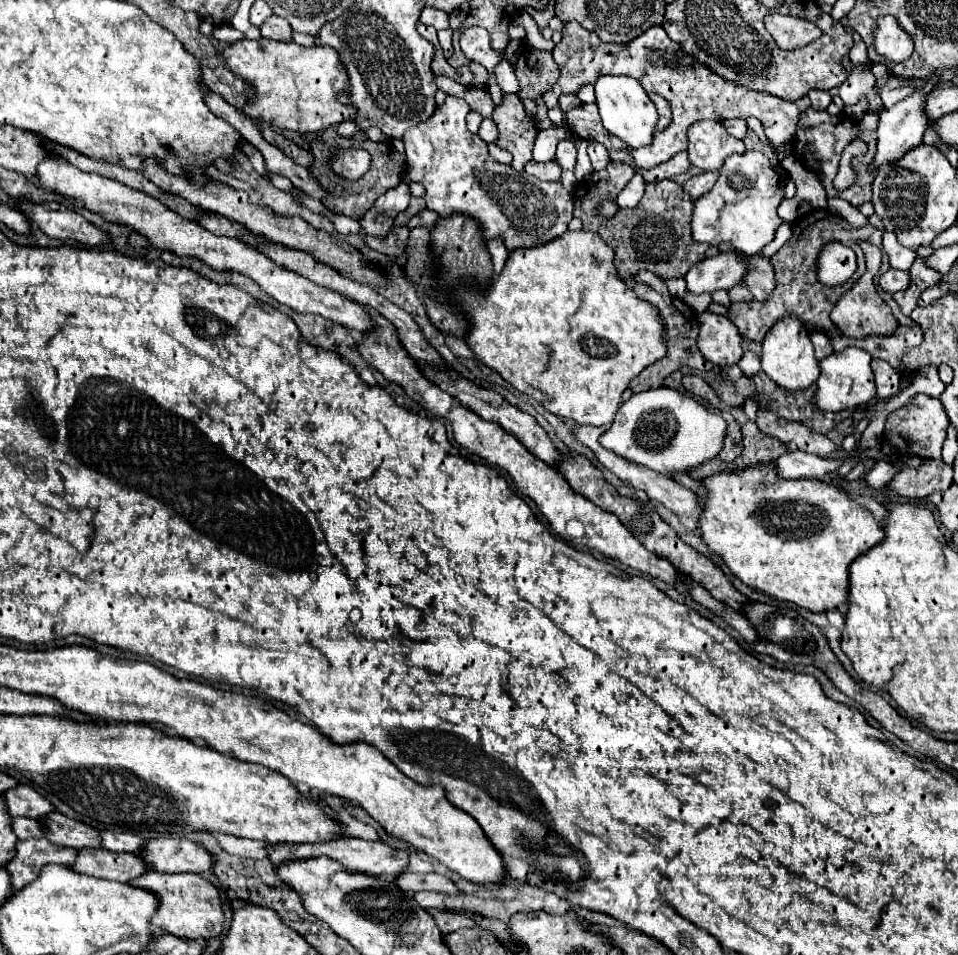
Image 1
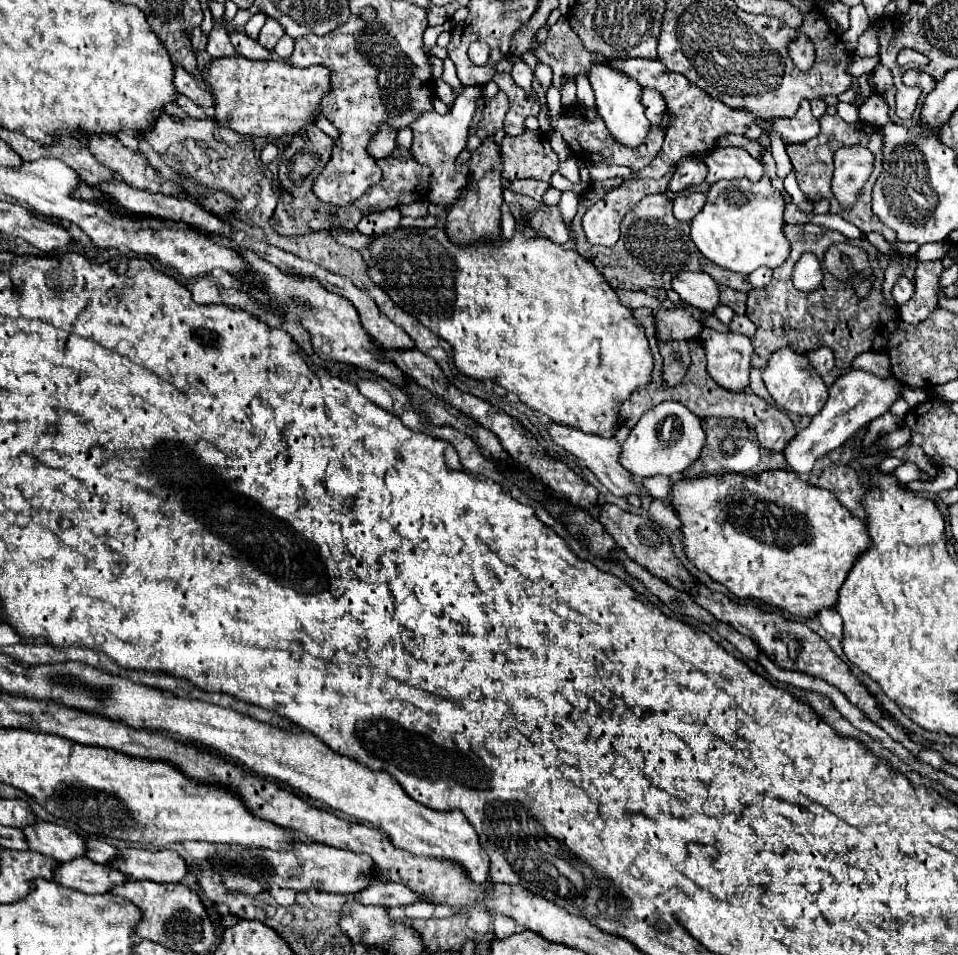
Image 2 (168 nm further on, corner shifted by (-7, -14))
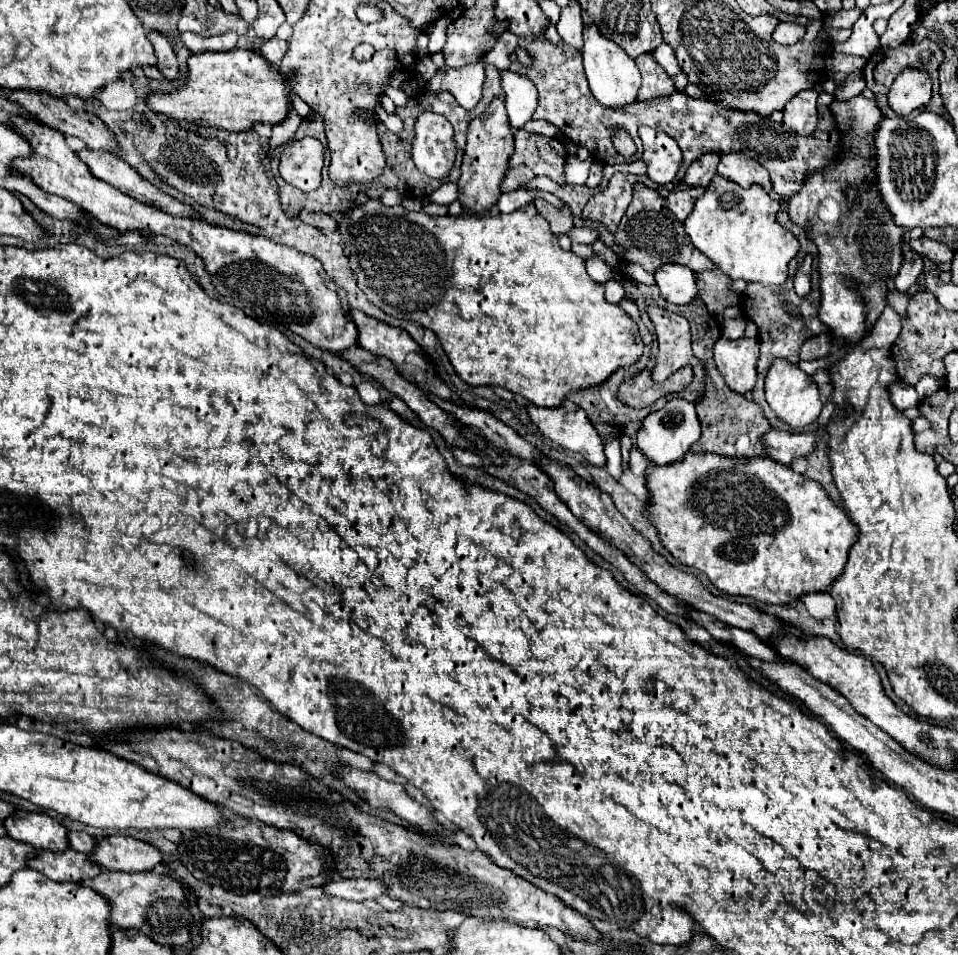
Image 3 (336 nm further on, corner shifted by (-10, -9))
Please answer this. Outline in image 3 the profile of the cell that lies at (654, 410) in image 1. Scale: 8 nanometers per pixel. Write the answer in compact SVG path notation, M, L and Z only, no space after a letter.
M671 398L665 408L651 412L645 420L641 430L637 432L637 448L647 456L651 464L673 464L683 458L683 454L699 440L701 426L695 412L695 406L691 402L685 402L683 398Z

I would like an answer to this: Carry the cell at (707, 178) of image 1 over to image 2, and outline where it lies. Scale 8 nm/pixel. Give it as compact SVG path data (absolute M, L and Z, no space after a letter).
M690 193L690 195L680 195L674 199L674 217L680 221L692 221L698 211L702 211L706 203L704 193Z

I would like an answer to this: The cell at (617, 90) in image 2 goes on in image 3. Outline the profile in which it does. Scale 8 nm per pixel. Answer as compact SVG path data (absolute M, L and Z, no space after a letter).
M589 24L583 28L583 66L585 66L585 74L591 86L593 96L603 104L603 106L627 106L633 104L637 100L637 90L641 86L641 74L635 66L635 62L617 46L613 44L609 38L605 38L597 24Z

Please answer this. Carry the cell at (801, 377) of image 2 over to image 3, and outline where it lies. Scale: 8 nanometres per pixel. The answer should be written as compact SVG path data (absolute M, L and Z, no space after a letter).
M775 360L773 366L769 368L765 378L765 400L771 406L771 410L777 414L777 418L795 428L813 424L823 408L819 388L813 382L813 378L805 374L797 364L791 364L787 360Z

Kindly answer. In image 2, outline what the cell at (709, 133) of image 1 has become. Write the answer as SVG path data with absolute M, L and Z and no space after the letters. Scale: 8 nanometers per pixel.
M712 147L702 159L708 167L706 183L714 185L720 179L740 179L748 177L758 181L764 175L764 167L748 151L738 147Z

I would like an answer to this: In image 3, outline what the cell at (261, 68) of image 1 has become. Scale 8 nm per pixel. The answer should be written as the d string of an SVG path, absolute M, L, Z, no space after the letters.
M229 50L229 52L199 52L199 54L191 54L187 60L187 80L183 82L183 86L173 88L171 92L151 92L147 96L147 108L157 112L157 114L165 114L167 118L173 120L185 120L185 122L193 122L197 126L213 126L213 128L223 128L227 132L245 132L249 128L253 128L253 124L265 122L265 124L277 124L281 122L287 112L291 110L291 84L287 82L287 78L283 74L279 74L279 70L271 68L269 62L255 50Z

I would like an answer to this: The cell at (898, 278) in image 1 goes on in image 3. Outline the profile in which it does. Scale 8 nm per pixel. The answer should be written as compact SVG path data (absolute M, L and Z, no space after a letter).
M915 258L913 262L905 262L895 278L895 286L899 292L905 292L911 284L915 284L915 280L919 278L919 274L923 272L923 258Z

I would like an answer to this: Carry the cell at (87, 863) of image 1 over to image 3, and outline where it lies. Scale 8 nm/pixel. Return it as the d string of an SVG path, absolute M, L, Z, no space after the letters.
M39 850L29 858L29 868L45 874L55 882L79 882L79 878L93 874L95 866L85 854L77 850L63 850L61 854L49 854L49 850Z

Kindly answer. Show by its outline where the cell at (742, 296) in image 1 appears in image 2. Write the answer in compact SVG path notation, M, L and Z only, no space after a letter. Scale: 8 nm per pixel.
M720 285L720 303L728 305L736 315L744 315L744 311L746 311L746 293L734 291L726 285Z

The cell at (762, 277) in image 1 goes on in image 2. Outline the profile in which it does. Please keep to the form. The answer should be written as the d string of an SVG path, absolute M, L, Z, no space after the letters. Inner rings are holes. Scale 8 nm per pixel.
M596 183L580 195L578 213L572 219L572 229L576 233L576 251L580 255L584 255L586 259L590 259L596 265L596 269L606 275L606 281L614 289L626 289L626 291L638 291L638 289L648 289L648 287L668 289L672 279L678 277L680 273L686 273L686 271L704 271L704 273L712 275L718 283L726 283L728 287L732 287L736 291L750 293L752 289L756 289L754 285L750 285L746 275L734 275L732 271L726 271L724 267L718 267L716 263L710 263L702 257L698 247L694 247L694 243L690 241L690 235L688 235L690 225L684 221L678 221L672 215L672 201L668 199L668 195L664 195L664 193L646 195L646 199L642 199L624 217L622 235L620 235L618 243L610 249L596 247L596 245L588 243L588 239L582 231L584 195L596 195ZM670 237L676 237L676 245L672 245L672 249L670 249ZM670 271L674 271L674 273L670 273Z

